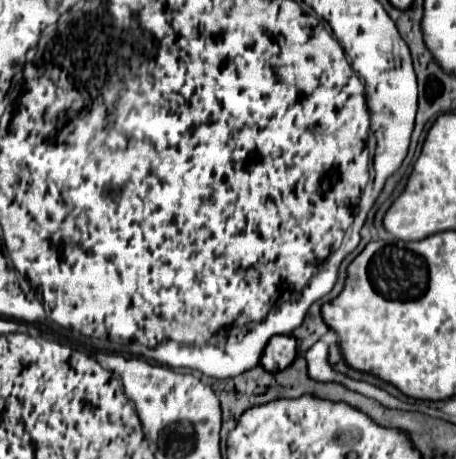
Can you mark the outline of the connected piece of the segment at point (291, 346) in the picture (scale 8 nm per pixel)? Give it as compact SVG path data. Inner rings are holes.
M274 336L268 342L260 364L268 372L280 372L286 366L290 366L294 358L296 358L296 338L294 336Z

